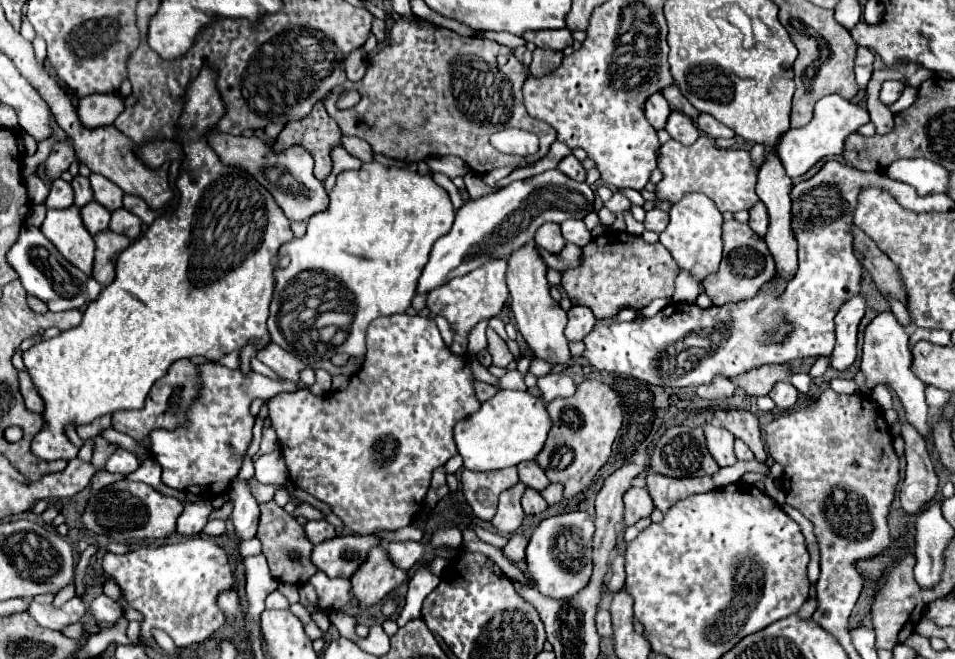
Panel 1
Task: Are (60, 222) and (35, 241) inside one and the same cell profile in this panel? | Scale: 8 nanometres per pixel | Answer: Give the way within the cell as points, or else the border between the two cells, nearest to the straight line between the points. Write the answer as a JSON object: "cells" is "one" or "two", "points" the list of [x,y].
{"cells":"two","points":[[40,229],[72,265],[75,265],[82,273],[92,276]]}

